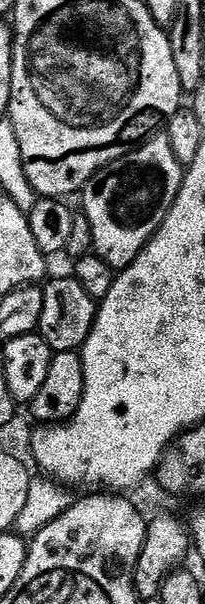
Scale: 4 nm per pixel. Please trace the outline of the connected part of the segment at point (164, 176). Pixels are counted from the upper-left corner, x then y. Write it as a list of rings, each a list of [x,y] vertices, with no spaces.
[[[158,133],[131,153],[109,163],[85,186],[83,214],[91,225],[93,251],[107,265],[124,269],[163,225],[185,180],[185,171],[171,150],[168,134]]]

